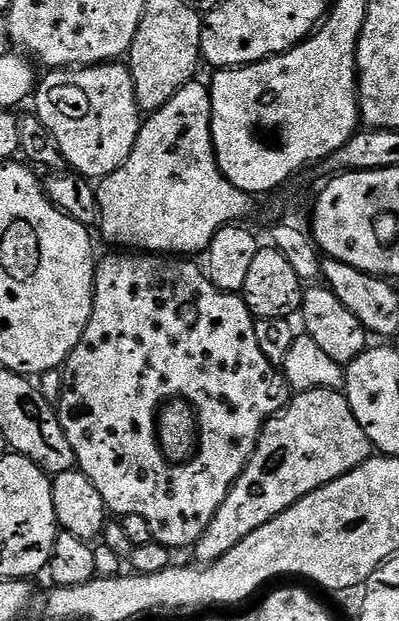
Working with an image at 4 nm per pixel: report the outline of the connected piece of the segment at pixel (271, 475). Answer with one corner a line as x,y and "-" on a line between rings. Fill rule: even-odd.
314,388
292,395
286,406
263,427
263,433
245,470
221,502
213,522
195,543
193,555
200,565
219,560
253,530
289,510
321,486
349,474
372,459
373,449
361,422
353,418
346,395
333,388

